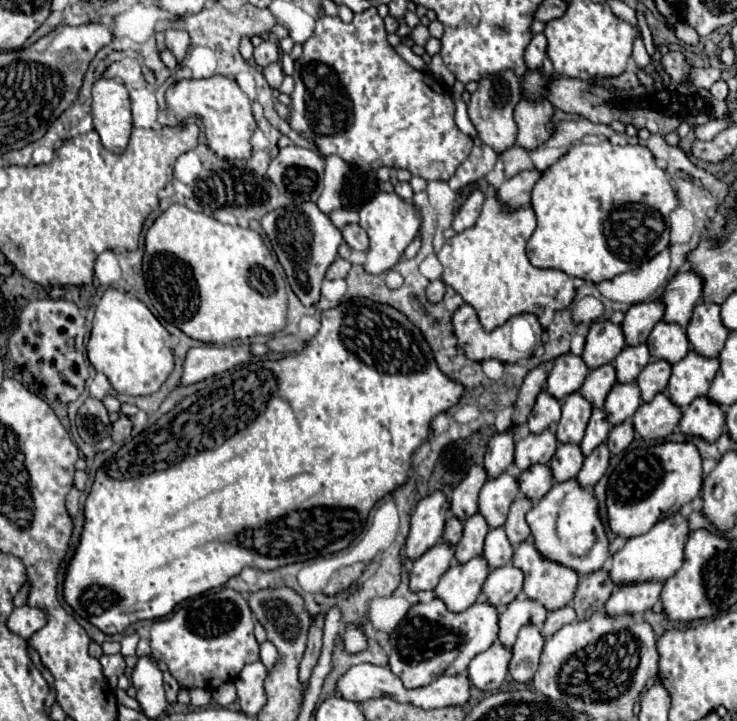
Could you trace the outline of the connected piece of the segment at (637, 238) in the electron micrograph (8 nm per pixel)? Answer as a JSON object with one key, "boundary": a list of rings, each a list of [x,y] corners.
{"boundary":[[[608,140],[604,142],[598,142],[598,144],[584,144],[584,142],[576,142],[574,146],[570,146],[568,154],[562,156],[556,164],[552,164],[548,170],[542,172],[542,178],[538,180],[538,184],[534,186],[532,190],[532,208],[536,212],[536,218],[538,218],[538,226],[534,230],[534,234],[530,236],[528,240],[528,258],[530,262],[536,266],[536,268],[556,268],[556,270],[562,270],[566,272],[568,276],[572,278],[582,278],[582,280],[590,280],[594,284],[598,282],[604,282],[604,280],[612,280],[614,276],[622,274],[622,272],[628,272],[632,268],[638,268],[644,260],[650,260],[652,256],[660,254],[668,242],[670,242],[670,224],[668,224],[668,214],[678,206],[678,198],[670,186],[670,178],[668,174],[656,166],[654,162],[654,156],[648,148],[644,146],[612,146]]]}

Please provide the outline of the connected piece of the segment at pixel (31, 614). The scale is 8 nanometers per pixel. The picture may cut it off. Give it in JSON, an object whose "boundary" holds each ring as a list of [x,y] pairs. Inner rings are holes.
{"boundary":[[[22,606],[22,608],[14,608],[12,616],[8,618],[8,628],[22,636],[22,638],[30,638],[36,630],[40,630],[44,624],[48,622],[48,614],[42,608],[32,608],[32,606]]]}

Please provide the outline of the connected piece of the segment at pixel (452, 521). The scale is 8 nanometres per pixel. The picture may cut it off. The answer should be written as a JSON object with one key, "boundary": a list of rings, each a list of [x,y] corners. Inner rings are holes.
{"boundary":[[[448,514],[446,518],[446,526],[444,526],[444,534],[442,534],[442,540],[450,546],[456,546],[460,542],[460,532],[462,532],[462,522],[456,520],[456,516]]]}

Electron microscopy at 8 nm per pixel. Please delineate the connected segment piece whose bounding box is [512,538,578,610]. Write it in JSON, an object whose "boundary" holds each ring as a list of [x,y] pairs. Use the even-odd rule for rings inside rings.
{"boundary":[[[532,538],[524,540],[524,544],[520,544],[514,550],[512,564],[524,572],[524,588],[522,588],[522,592],[524,592],[526,598],[530,598],[534,602],[540,602],[546,610],[558,610],[558,608],[564,608],[564,606],[568,606],[572,602],[574,590],[578,586],[578,574],[572,572],[570,568],[564,568],[562,564],[542,560],[542,556],[536,552],[536,546],[532,544]]]}

